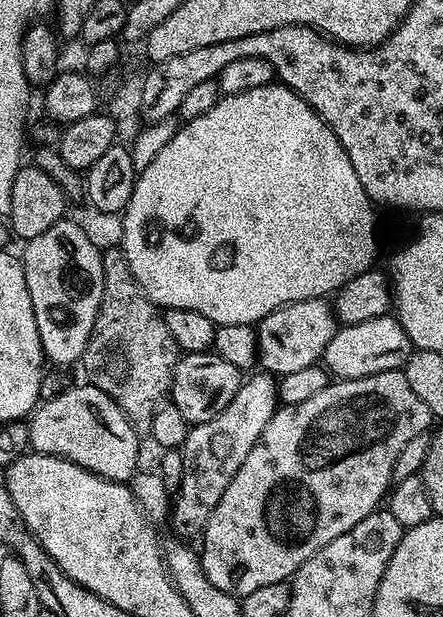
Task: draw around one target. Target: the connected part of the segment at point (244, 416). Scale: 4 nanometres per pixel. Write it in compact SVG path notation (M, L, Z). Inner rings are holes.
M257 371L249 376L242 380L239 391L235 391L235 399L231 399L231 403L227 403L227 407L223 407L223 411L218 417L190 428L185 444L180 450L183 459L183 477L171 501L171 522L173 521L174 531L181 536L178 538L189 539L185 537L200 538L202 536L205 525L211 519L223 491L227 491L227 483L231 483L231 479L235 479L235 471L239 471L239 467L243 467L243 459L247 459L251 447L255 447L259 435L263 435L263 427L267 427L267 423L271 423L273 414L279 408L278 382L264 371Z

